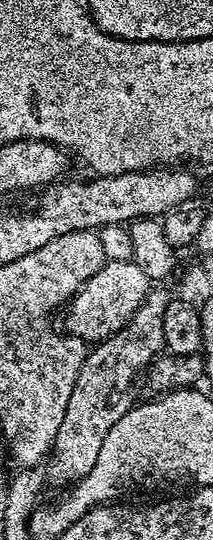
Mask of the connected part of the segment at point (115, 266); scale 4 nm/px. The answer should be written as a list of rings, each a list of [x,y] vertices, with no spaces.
[[[108,261],[74,294],[65,308],[65,330],[87,341],[109,339],[133,317],[136,309],[140,309],[151,286],[152,280],[144,273],[144,269],[140,269],[140,265],[132,261]]]

